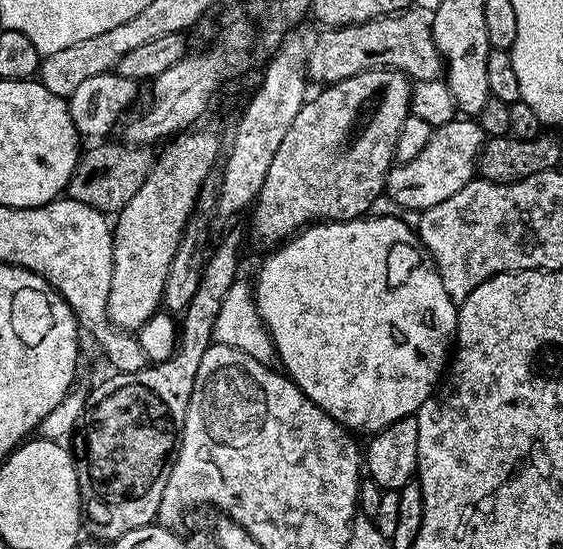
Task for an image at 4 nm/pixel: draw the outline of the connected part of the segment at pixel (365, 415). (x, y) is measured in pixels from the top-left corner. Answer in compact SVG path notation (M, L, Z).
M379 216L377 218L362 217L348 219L342 223L318 221L297 232L292 239L285 240L261 263L255 281L256 308L274 341L277 358L284 374L293 380L293 384L306 395L323 413L331 416L335 422L350 432L369 431L376 433L400 419L416 416L417 410L437 390L443 379L443 372L451 359L451 348L457 333L458 304L447 297L447 289L443 289L443 281L436 267L430 265L429 251L421 243L421 237L414 228L404 223L402 218Z

